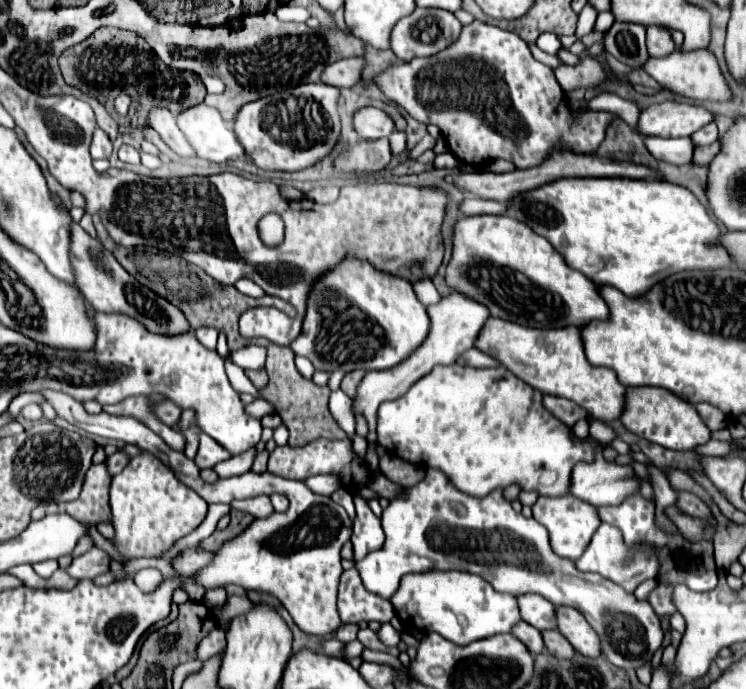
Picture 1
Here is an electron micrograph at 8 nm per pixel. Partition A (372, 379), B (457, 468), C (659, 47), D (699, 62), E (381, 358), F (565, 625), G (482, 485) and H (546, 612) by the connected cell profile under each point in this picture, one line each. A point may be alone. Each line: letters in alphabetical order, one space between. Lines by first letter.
A
B G
C
D
E
F
H

